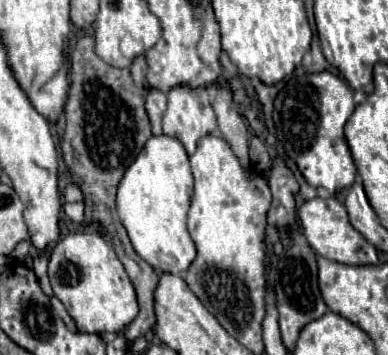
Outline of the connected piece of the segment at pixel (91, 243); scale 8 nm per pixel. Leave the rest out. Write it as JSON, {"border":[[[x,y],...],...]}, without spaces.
{"border":[[[74,232],[62,238],[50,252],[48,278],[80,332],[122,332],[138,314],[134,286],[114,248],[98,232]]]}

